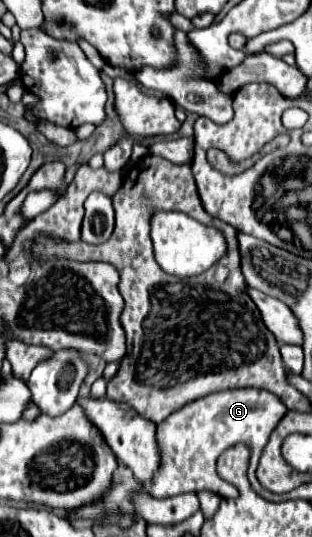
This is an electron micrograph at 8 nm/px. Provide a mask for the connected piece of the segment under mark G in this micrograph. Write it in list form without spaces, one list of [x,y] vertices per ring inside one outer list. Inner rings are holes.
[[[227,389],[211,393],[203,399],[191,401],[189,405],[171,413],[157,425],[159,445],[159,467],[151,481],[153,497],[173,497],[189,491],[213,491],[219,497],[235,497],[237,487],[219,477],[217,459],[223,451],[233,445],[249,445],[251,457],[259,457],[271,431],[279,419],[287,413],[287,407],[265,389]]]

